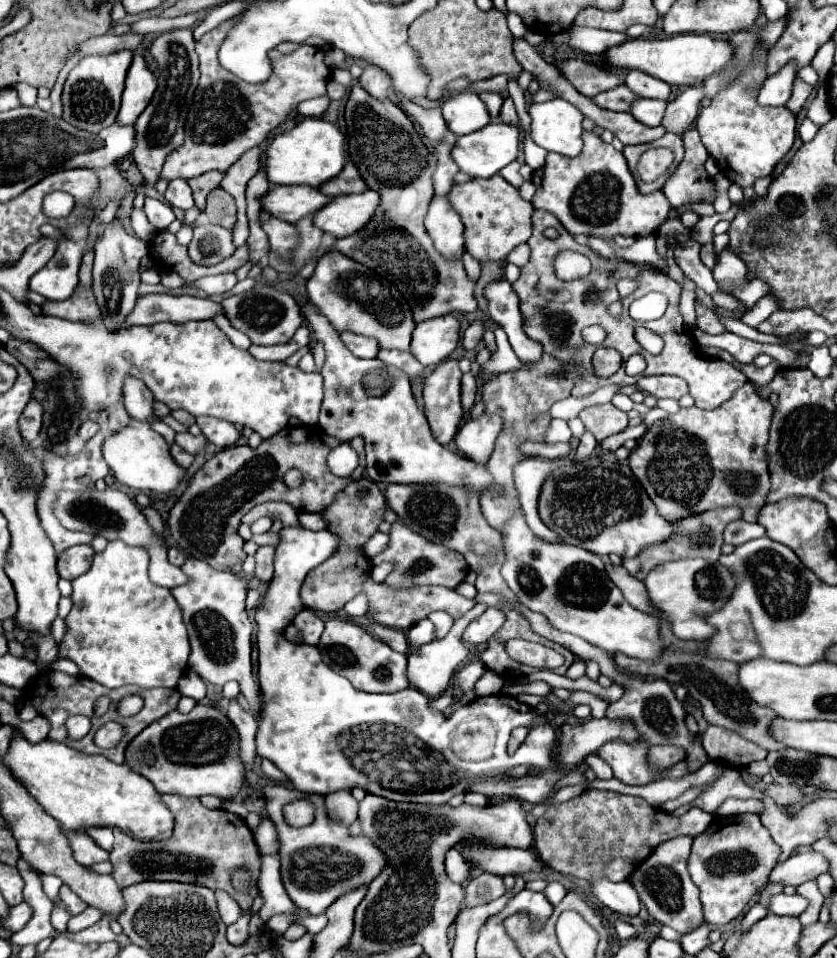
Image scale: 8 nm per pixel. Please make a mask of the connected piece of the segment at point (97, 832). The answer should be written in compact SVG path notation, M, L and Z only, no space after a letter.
M103 827L103 829L87 829L87 835L97 841L97 845L105 851L111 851L113 849L113 831Z

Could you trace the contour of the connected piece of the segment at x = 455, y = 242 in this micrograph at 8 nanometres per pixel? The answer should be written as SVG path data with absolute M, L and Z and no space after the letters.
M433 197L429 213L425 217L425 229L433 237L435 249L447 261L461 261L465 253L463 223L455 209L451 209L447 197Z

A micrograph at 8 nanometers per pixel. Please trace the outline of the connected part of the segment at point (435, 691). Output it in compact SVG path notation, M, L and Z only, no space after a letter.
M477 603L471 611L467 611L463 617L459 617L459 619L453 623L451 631L449 631L443 639L435 639L435 641L431 641L431 643L421 645L419 655L409 655L407 677L409 677L409 681L415 685L415 689L419 689L421 693L425 693L425 695L429 695L429 697L439 697L441 693L447 691L449 681L451 681L451 677L453 677L453 671L465 663L469 656L469 649L467 649L467 647L463 645L463 641L461 641L461 633L463 633L465 627L467 627L475 617L479 617L485 609L487 609L487 607L485 607L483 603Z

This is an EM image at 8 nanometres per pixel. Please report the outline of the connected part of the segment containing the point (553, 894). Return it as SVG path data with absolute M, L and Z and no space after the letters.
M553 881L553 883L549 883L549 885L545 887L545 891L543 891L543 893L545 893L545 897L551 901L551 905L553 905L553 907L555 907L555 905L559 905L559 901L567 895L565 887L563 887L561 883L555 883L555 881Z

